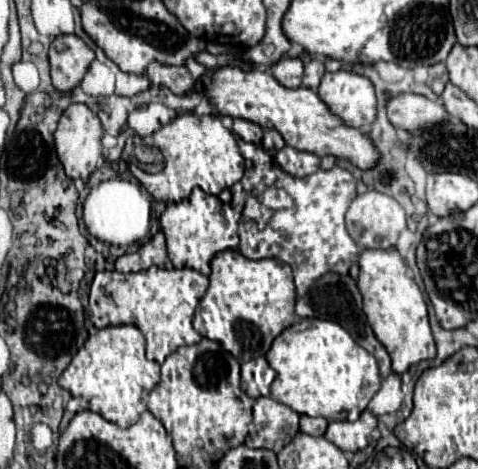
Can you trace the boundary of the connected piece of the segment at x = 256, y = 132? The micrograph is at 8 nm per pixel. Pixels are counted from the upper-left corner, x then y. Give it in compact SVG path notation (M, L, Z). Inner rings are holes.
M234 119L234 125L232 125L232 131L242 137L246 143L254 143L256 147L262 145L262 129L260 125L252 123L252 121L246 121L246 119Z

